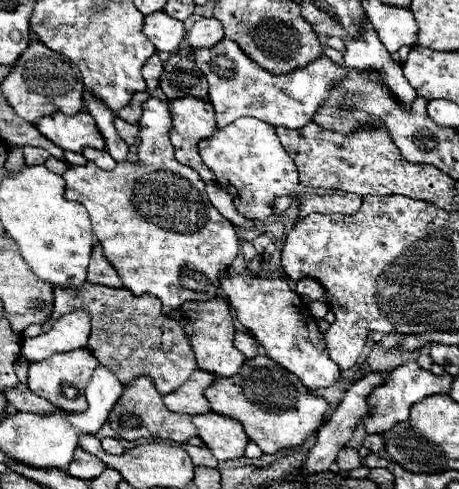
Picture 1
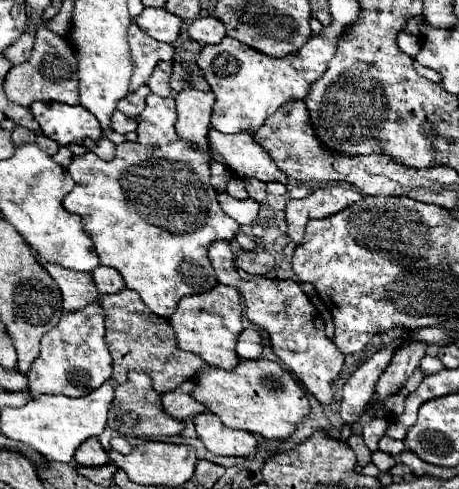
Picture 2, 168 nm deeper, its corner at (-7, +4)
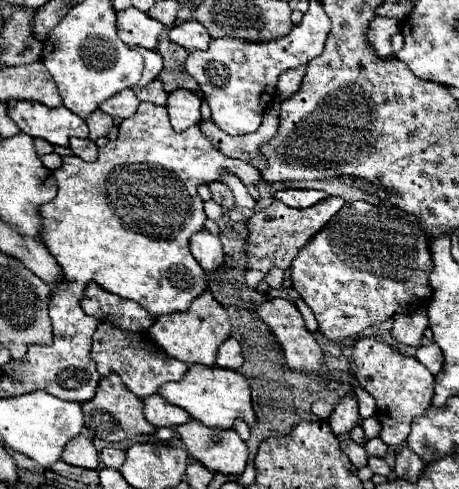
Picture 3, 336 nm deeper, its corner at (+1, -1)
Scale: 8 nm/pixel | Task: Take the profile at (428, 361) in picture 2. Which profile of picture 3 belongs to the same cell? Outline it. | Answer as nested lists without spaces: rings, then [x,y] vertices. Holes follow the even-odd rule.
[[[360,338],[354,344],[352,354],[352,372],[358,384],[368,390],[378,406],[378,420],[382,424],[380,438],[388,446],[400,446],[410,434],[410,422],[416,416],[422,416],[430,406],[434,394],[434,376],[424,364],[420,364],[414,356],[402,354],[390,344],[384,344],[376,338]]]

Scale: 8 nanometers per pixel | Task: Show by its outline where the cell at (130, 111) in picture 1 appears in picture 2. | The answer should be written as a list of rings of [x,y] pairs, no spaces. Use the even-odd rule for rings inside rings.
[[[142,85],[140,89],[130,91],[124,99],[120,99],[120,103],[118,103],[116,109],[122,111],[124,115],[128,115],[128,117],[138,117],[144,111],[144,101],[146,101],[148,93],[150,93],[148,85]]]

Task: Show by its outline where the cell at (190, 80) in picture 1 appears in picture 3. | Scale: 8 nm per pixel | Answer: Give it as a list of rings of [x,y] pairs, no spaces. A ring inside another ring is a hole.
[[[162,36],[160,44],[158,44],[158,52],[164,58],[164,70],[158,76],[164,82],[164,90],[168,94],[178,90],[178,88],[186,88],[186,90],[196,92],[198,90],[198,82],[184,68],[184,62],[188,58],[188,50],[178,46],[178,44],[174,44],[166,36]]]

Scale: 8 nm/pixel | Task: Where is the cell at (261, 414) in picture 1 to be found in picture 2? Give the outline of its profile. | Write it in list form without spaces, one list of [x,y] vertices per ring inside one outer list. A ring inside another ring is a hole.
[[[240,361],[232,371],[208,367],[204,373],[194,377],[194,383],[192,397],[210,413],[220,417],[226,427],[258,433],[264,439],[286,439],[310,413],[306,393],[288,371],[272,361]]]

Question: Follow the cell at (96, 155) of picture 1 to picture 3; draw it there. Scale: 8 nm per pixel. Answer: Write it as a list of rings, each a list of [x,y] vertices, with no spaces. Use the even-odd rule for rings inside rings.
[[[72,138],[70,140],[70,150],[78,156],[78,158],[82,158],[82,160],[86,160],[86,162],[94,162],[96,158],[98,158],[98,146],[96,146],[96,142],[92,142],[92,140],[80,140],[80,138]]]

